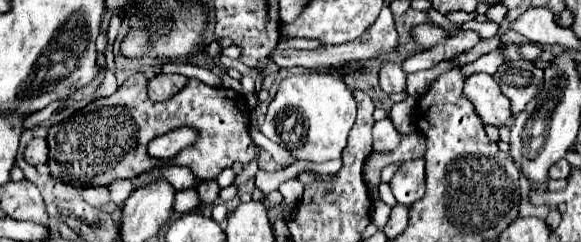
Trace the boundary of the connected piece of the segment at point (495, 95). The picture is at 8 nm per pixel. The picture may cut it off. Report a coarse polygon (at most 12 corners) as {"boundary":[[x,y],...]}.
{"boundary":[[486,73],[470,75],[464,95],[484,125],[504,125],[510,101]]}

